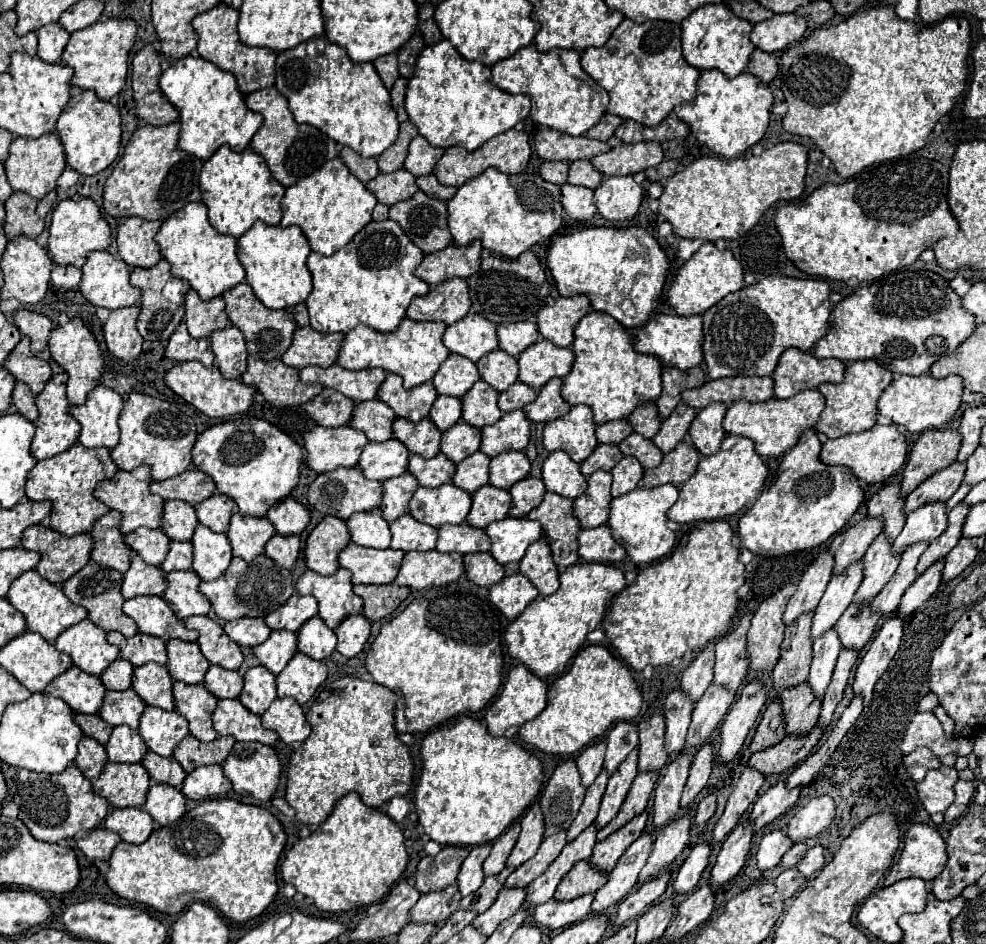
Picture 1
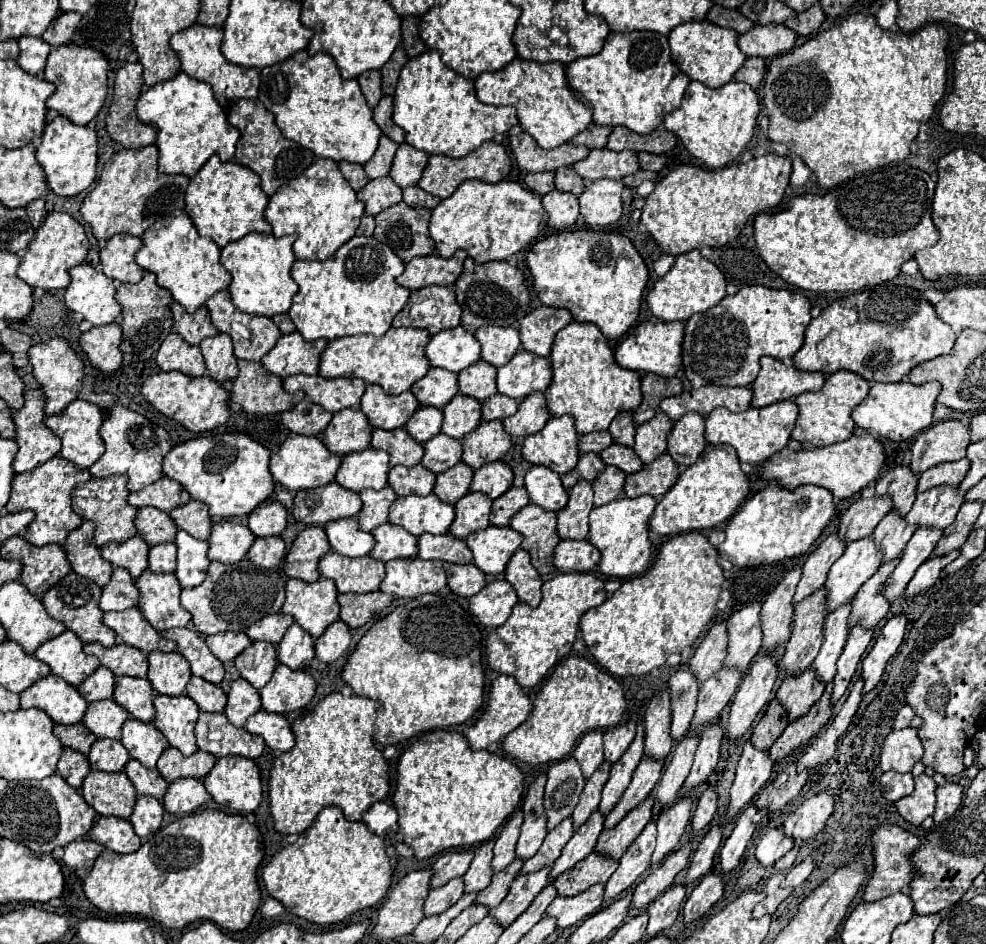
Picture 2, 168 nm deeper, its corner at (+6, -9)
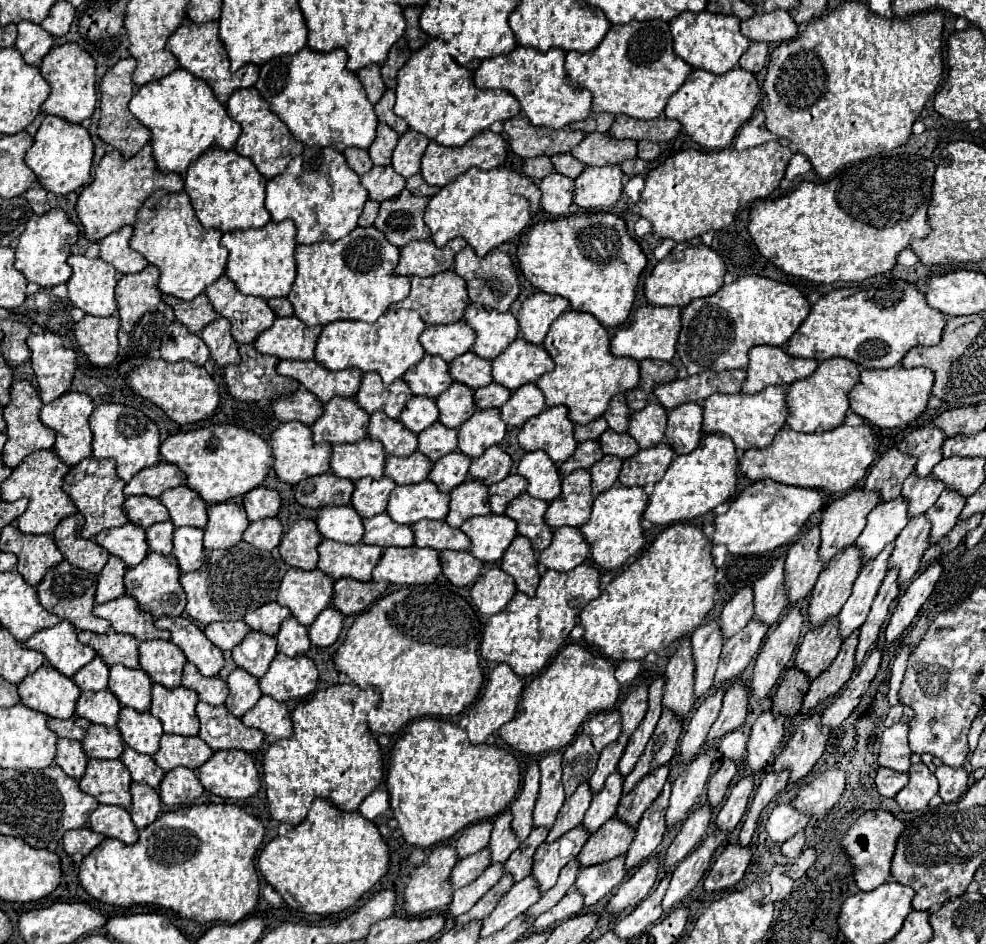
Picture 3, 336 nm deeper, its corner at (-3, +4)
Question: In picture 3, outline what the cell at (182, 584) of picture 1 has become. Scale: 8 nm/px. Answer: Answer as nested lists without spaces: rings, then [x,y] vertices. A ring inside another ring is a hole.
[[[148,552],[146,558],[138,566],[126,570],[124,588],[126,588],[126,594],[138,602],[138,608],[142,612],[150,612],[154,618],[182,616],[184,606],[186,606],[186,596],[184,596],[184,590],[182,590],[178,578],[180,578],[180,568],[178,568],[178,562],[174,560],[174,556]]]

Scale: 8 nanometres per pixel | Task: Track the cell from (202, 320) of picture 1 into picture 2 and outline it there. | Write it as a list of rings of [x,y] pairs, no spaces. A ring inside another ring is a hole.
[[[173,301],[171,311],[173,311],[173,331],[179,333],[189,345],[199,345],[199,341],[219,333],[217,327],[213,327],[213,323],[211,323],[207,307],[199,307],[191,315],[183,309],[181,303]]]

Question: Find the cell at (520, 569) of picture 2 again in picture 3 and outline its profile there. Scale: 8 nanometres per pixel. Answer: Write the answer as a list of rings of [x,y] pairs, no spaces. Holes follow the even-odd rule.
[[[516,536],[500,560],[500,568],[514,578],[516,590],[526,596],[536,594],[538,580],[540,580],[536,566],[538,566],[538,560],[526,536]]]

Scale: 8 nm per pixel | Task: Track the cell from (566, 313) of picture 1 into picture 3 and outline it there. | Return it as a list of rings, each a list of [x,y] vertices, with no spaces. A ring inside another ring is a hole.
[[[546,292],[530,294],[518,312],[518,324],[522,338],[530,344],[542,344],[550,324],[568,310],[568,300]]]

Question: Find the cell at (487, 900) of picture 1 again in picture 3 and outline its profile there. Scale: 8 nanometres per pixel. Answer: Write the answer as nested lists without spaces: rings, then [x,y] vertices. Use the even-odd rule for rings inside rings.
[[[532,828],[530,836],[520,844],[520,848],[516,852],[512,852],[512,856],[506,862],[506,872],[512,874],[518,880],[526,878],[532,872],[532,858],[536,848],[546,840],[548,836],[548,828]]]

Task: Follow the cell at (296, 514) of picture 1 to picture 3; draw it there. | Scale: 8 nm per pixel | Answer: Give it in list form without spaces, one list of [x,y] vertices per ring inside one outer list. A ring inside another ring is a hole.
[[[258,486],[250,492],[244,494],[242,498],[244,510],[248,514],[248,520],[262,520],[262,518],[272,518],[280,510],[280,496],[276,490]]]

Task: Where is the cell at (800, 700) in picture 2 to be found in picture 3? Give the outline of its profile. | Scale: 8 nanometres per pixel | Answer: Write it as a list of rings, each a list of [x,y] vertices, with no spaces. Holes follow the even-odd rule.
[[[832,616],[820,628],[808,630],[808,634],[802,638],[796,654],[796,668],[814,680],[818,672],[824,672],[826,666],[830,666],[838,654],[840,644],[842,640],[838,632],[838,616]]]

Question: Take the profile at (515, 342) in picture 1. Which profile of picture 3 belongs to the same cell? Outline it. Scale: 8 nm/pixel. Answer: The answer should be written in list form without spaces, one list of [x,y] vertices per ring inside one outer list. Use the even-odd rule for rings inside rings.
[[[470,302],[462,320],[476,332],[472,352],[484,360],[494,360],[512,340],[518,338],[518,320],[510,310],[488,310]]]

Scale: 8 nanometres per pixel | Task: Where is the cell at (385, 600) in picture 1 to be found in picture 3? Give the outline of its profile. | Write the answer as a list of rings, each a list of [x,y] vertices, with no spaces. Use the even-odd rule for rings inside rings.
[[[340,578],[334,582],[332,606],[342,614],[360,614],[374,600],[378,600],[386,592],[386,588],[386,582],[360,582],[352,578]]]

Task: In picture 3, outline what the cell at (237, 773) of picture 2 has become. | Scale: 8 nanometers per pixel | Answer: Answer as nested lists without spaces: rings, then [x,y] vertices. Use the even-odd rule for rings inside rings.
[[[218,750],[198,770],[204,790],[220,796],[244,800],[258,792],[260,778],[254,758],[242,750]]]

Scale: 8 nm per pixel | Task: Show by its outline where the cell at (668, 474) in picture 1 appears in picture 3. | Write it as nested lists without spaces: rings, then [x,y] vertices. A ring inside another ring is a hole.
[[[660,442],[654,448],[638,450],[634,456],[630,456],[622,462],[618,480],[624,486],[644,486],[648,482],[654,484],[654,482],[662,480],[672,458],[674,458],[674,450],[664,442]]]

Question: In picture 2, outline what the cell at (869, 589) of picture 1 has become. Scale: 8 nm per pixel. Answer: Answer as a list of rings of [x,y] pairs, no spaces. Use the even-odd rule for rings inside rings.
[[[889,511],[873,533],[873,543],[883,553],[881,563],[889,563],[897,559],[905,551],[909,539],[913,537],[913,531],[915,527],[905,525],[903,519],[897,515],[897,511]]]

